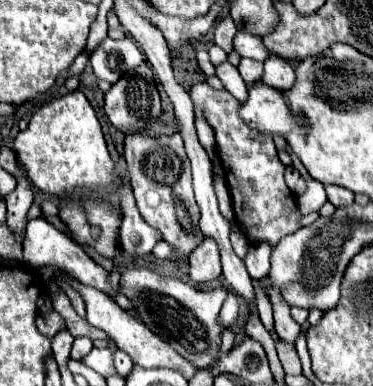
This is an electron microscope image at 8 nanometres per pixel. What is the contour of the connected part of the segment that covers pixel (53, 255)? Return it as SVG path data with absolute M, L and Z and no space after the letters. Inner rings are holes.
M34 218L32 226L26 228L26 240L24 240L24 264L28 264L30 268L42 268L42 266L56 266L60 270L64 270L66 274L70 274L72 278L76 278L80 284L98 288L110 296L114 296L116 292L110 290L108 286L108 272L98 266L72 238L68 238L66 234L62 234L58 228L54 228L46 218Z

